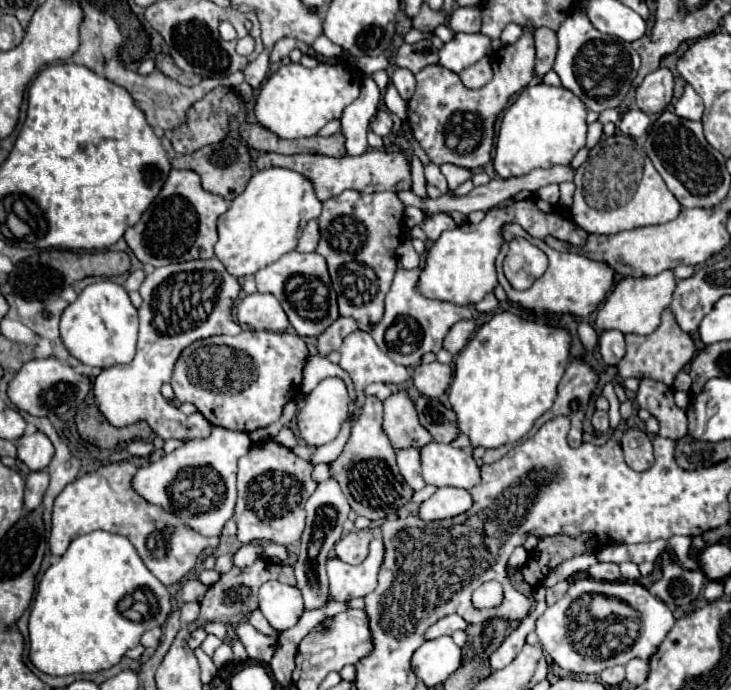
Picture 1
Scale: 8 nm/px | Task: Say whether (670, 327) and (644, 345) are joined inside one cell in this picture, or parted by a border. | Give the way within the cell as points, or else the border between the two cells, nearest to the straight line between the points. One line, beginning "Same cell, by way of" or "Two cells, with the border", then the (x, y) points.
Same cell, by way of (658, 342)

